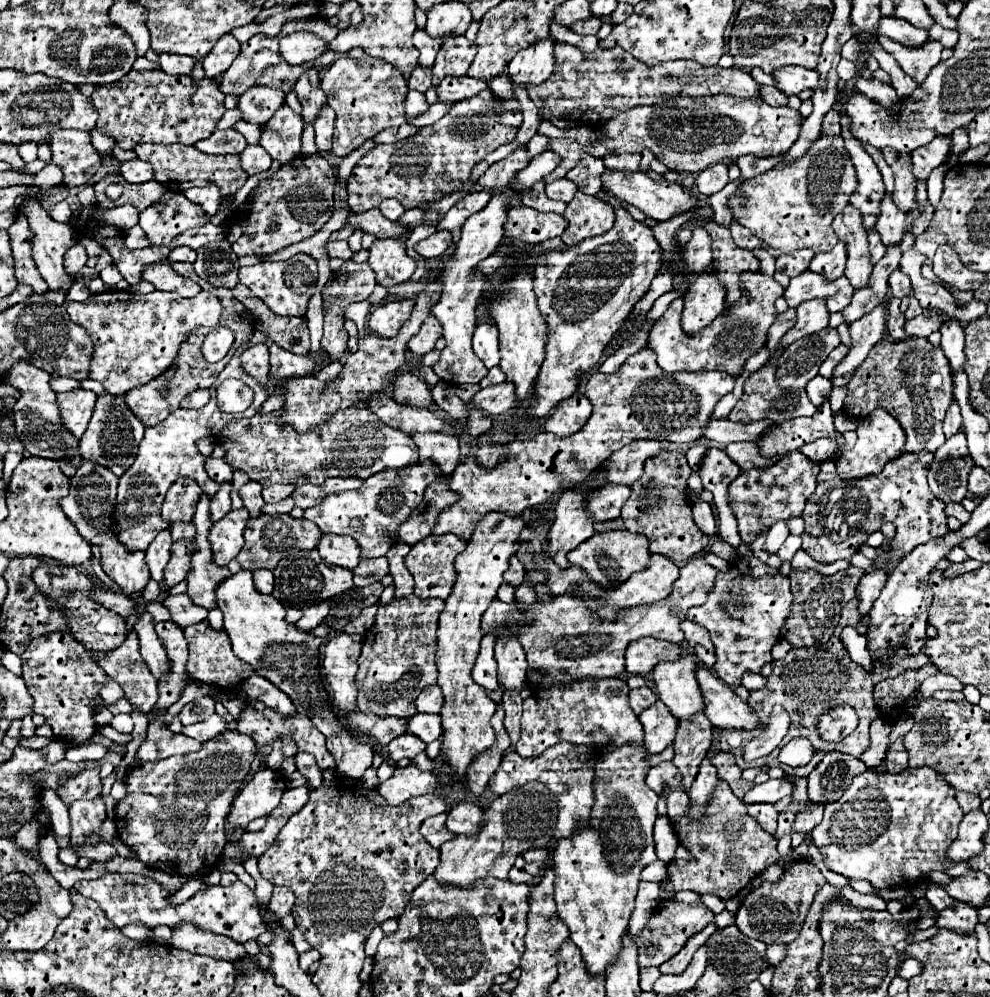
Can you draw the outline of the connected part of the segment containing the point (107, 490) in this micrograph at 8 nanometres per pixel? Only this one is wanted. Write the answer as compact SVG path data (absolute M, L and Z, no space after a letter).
M96 467L90 475L74 475L70 479L70 493L60 501L62 511L66 513L66 517L76 525L78 533L90 543L90 545L98 545L100 555L102 555L102 569L108 573L108 577L112 577L120 589L124 591L124 595L132 595L136 591L142 591L150 579L150 571L148 565L144 561L144 551L124 551L124 547L120 547L120 541L116 539L114 533L114 511L116 511L116 489L118 489L118 477L108 471L106 467Z

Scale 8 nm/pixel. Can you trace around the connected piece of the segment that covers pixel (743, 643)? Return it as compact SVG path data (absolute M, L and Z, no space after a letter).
M748 543L736 547L736 559L726 571L718 571L714 591L700 607L688 611L688 619L700 623L710 631L716 663L714 673L728 685L738 687L744 671L758 673L766 661L772 661L770 651L780 639L780 629L790 615L792 591L790 577L772 573L772 567L754 557Z

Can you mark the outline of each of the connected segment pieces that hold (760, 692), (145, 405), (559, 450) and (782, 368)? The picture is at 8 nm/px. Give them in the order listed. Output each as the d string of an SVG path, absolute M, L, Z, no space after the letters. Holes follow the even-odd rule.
M854 597L852 601L848 601L848 605L844 607L842 611L842 617L840 617L840 623L836 625L834 629L834 635L830 637L830 641L824 645L824 647L800 647L800 649L790 649L788 655L784 659L778 659L774 661L774 669L772 669L772 675L768 677L768 689L756 689L756 691L750 691L750 697L748 697L748 703L756 709L756 713L760 715L760 725L766 724L772 711L772 705L776 703L782 703L784 709L788 711L790 715L790 729L784 737L784 743L790 741L790 739L796 739L796 737L806 737L810 739L812 747L814 747L814 757L808 765L804 767L788 767L784 763L778 761L778 753L780 753L780 747L776 747L770 755L766 757L760 757L756 761L744 761L742 757L742 749L730 749L736 753L736 763L740 769L748 769L748 767L758 767L758 765L768 765L768 767L774 767L774 765L780 765L784 769L786 775L798 775L798 777L808 777L810 771L816 767L816 763L828 753L828 751L842 751L842 753L850 753L854 757L860 757L866 749L868 749L868 743L870 743L870 723L874 719L878 719L878 709L874 705L874 699L872 699L872 689L874 689L874 683L882 681L882 677L878 673L870 673L866 671L862 665L854 663L846 651L846 647L842 645L840 641L840 631L846 627L846 625L852 625L852 627L858 627L858 625L868 625L868 617L860 615L858 611L858 597ZM840 703L848 703L852 709L856 709L858 717L860 717L860 723L856 727L856 731L852 735L848 735L844 741L840 743L828 743L824 739L820 739L820 735L816 735L816 719L828 711L828 707L840 707Z
M198 327L194 329L188 339L180 345L180 351L178 351L178 357L174 359L172 367L168 369L166 375L158 375L156 379L152 379L150 383L146 383L144 387L134 387L132 391L126 393L126 403L128 407L132 409L132 413L146 425L158 425L160 421L164 421L170 413L174 413L178 407L180 407L180 401L192 393L194 389L210 389L212 383L216 381L218 373L224 369L224 365L230 361L230 357L226 355L222 361L218 363L208 363L204 357L202 357L202 343L206 339L206 335L210 333L208 327Z
M640 349L638 353L630 355L616 373L604 375L604 373L592 373L586 383L586 397L590 399L594 411L588 419L588 423L574 433L572 437L554 437L552 433L538 433L534 439L526 441L512 441L502 445L506 449L504 461L500 461L492 471L484 471L480 463L476 463L476 447L478 441L470 445L470 455L464 463L456 467L452 473L452 491L460 493L460 501L456 501L450 509L442 511L438 517L438 523L434 527L434 535L454 533L460 539L468 541L472 537L472 531L476 529L476 523L486 513L500 511L508 515L520 515L524 509L532 509L540 503L546 503L552 495L566 491L568 487L574 487L576 483L584 481L588 473L598 469L614 451L624 447L626 443L634 439L668 439L674 443L690 443L698 437L702 437L702 429L706 421L712 417L712 411L716 403L734 389L734 377L722 371L696 371L696 373L666 373L656 363L656 353L652 349Z
M822 329L808 337L798 339L778 359L776 383L778 387L794 387L802 389L806 383L818 375L820 363L828 357L828 353L840 343L836 329Z

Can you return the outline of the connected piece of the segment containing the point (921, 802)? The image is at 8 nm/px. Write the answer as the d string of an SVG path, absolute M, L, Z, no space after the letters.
M908 767L896 775L886 771L864 771L856 775L848 791L836 803L826 805L822 823L816 825L810 835L830 871L850 879L864 879L876 889L912 889L926 883L932 871L944 873L956 865L952 859L948 859L946 851L956 839L962 815L964 813L954 799L954 789L944 783L932 767Z

